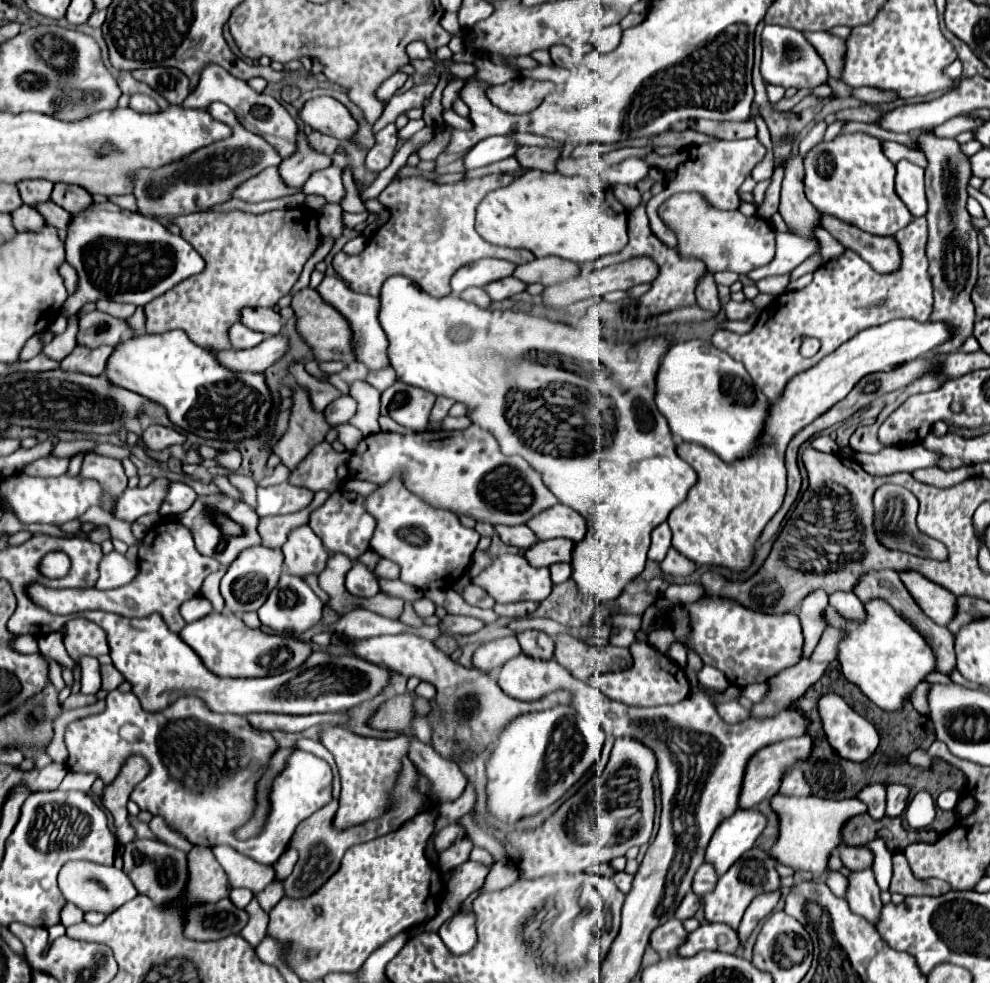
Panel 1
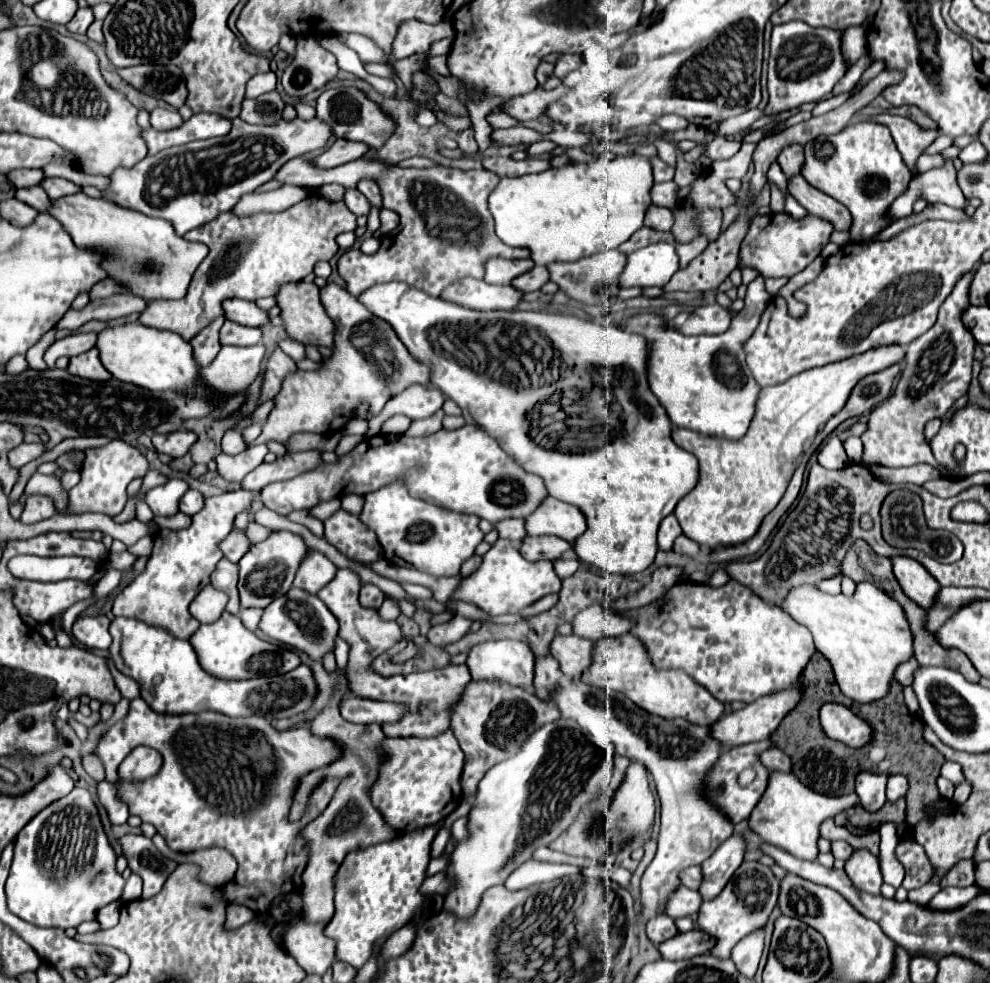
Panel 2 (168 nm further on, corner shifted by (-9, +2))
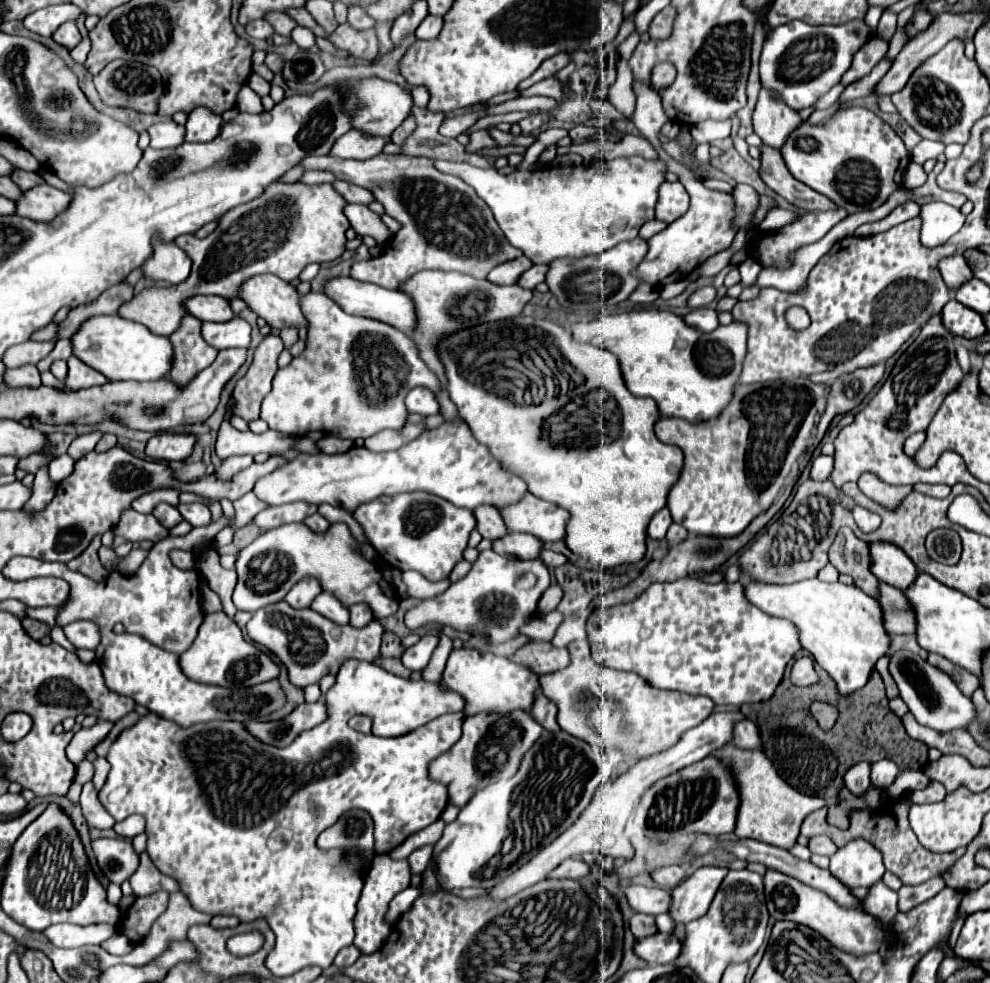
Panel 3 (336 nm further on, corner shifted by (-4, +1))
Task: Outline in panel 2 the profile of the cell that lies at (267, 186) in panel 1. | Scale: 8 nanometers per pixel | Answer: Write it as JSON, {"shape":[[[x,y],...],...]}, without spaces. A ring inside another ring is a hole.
{"shape":[[[363,156],[359,160],[341,164],[337,168],[323,170],[323,168],[317,168],[311,160],[293,158],[281,166],[281,170],[277,172],[275,178],[281,180],[283,184],[293,184],[293,186],[301,186],[301,188],[321,188],[331,182],[337,182],[345,188],[357,188],[359,180],[371,178],[379,184],[379,190],[383,196],[383,206],[387,210],[393,210],[399,214],[401,224],[399,224],[393,244],[381,244],[381,248],[373,256],[365,256],[361,250],[349,250],[341,256],[339,274],[347,282],[347,290],[353,296],[361,294],[365,288],[371,288],[381,282],[393,282],[393,280],[405,282],[417,290],[427,292],[429,296],[439,296],[441,290],[451,284],[451,280],[459,280],[465,276],[483,280],[485,262],[489,258],[495,258],[495,256],[497,258],[529,258],[529,254],[531,254],[527,248],[513,248],[513,246],[503,244],[497,238],[493,216],[487,206],[487,198],[489,198],[491,190],[497,186],[499,176],[489,170],[459,170],[459,168],[445,168],[445,166],[425,168],[425,170],[399,168],[397,164],[387,164],[373,156]]]}

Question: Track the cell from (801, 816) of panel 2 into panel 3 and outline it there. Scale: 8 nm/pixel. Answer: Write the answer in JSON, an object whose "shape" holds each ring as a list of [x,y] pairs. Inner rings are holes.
{"shape":[[[728,743],[724,749],[716,751],[716,757],[720,759],[724,757],[724,761],[732,767],[732,773],[736,775],[736,783],[740,787],[740,809],[738,809],[738,821],[734,829],[734,833],[740,839],[746,837],[746,839],[764,841],[768,845],[776,845],[782,849],[792,849],[800,835],[800,825],[804,817],[808,817],[812,811],[826,805],[826,801],[820,797],[808,797],[792,789],[776,773],[768,757],[760,751],[742,751],[742,749],[736,749],[732,743]]]}

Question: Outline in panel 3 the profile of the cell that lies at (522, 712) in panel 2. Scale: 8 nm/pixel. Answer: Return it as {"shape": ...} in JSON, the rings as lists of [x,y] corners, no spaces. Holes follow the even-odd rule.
{"shape":[[[516,709],[508,715],[478,713],[466,717],[462,725],[462,737],[446,755],[432,761],[430,777],[448,787],[452,805],[464,807],[472,799],[472,795],[482,787],[498,779],[512,777],[524,753],[534,745],[534,741],[540,737],[542,731],[544,727],[528,711],[522,709]]]}

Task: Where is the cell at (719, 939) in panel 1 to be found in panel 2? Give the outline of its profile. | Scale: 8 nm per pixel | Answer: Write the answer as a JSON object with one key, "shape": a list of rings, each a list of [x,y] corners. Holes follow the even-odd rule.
{"shape":[[[695,928],[691,932],[677,934],[665,940],[663,944],[657,944],[657,950],[661,952],[661,958],[665,960],[687,960],[699,954],[707,954],[711,946],[713,946],[713,940],[709,940],[705,932]]]}

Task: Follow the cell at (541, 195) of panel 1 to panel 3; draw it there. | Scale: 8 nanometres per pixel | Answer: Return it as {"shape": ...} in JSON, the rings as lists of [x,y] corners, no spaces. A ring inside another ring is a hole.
{"shape":[[[620,157],[612,161],[594,161],[578,167],[542,167],[536,171],[516,171],[510,175],[498,173],[494,167],[478,169],[468,163],[432,161],[438,171],[462,177],[474,187],[480,199],[492,209],[500,229],[510,245],[520,249],[532,263],[550,263],[560,257],[586,257],[600,255],[622,241],[630,241],[638,235],[640,227],[654,219],[654,205],[658,199],[658,187],[664,181],[666,167],[660,159],[648,161],[642,157]]]}

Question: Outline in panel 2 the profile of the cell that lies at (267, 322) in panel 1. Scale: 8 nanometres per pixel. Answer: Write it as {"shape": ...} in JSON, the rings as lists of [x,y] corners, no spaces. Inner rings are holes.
{"shape":[[[233,298],[233,300],[225,300],[221,306],[223,306],[223,312],[225,312],[225,318],[233,320],[237,324],[261,326],[261,324],[267,322],[267,312],[257,308],[255,302]]]}

